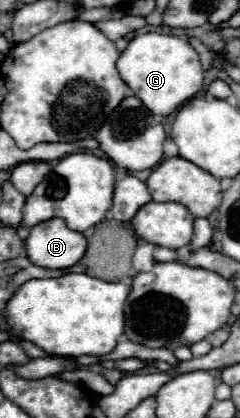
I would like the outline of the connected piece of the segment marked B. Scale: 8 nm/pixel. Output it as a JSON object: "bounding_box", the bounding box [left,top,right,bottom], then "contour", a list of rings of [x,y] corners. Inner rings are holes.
{"bounding_box":[25,218,87,270],"contour":[[[51,218],[31,228],[25,248],[27,258],[35,266],[65,270],[81,260],[87,248],[87,240],[81,232],[69,230],[61,218]]]}

